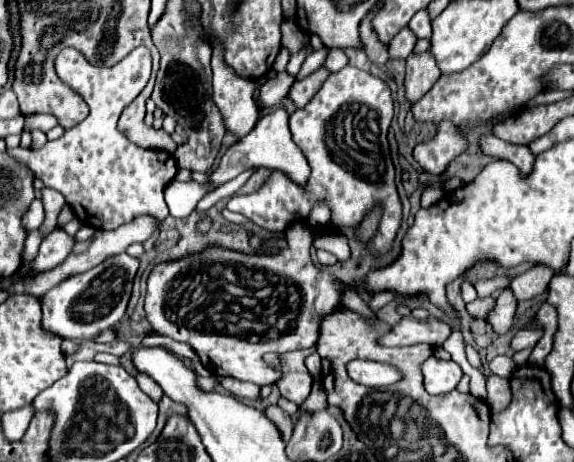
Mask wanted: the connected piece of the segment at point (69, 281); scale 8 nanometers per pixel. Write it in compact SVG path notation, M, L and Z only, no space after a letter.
M119 253L97 267L77 273L49 289L43 299L43 327L63 339L95 339L101 331L109 327L117 327L121 317L125 315L135 273L139 269L139 259Z

